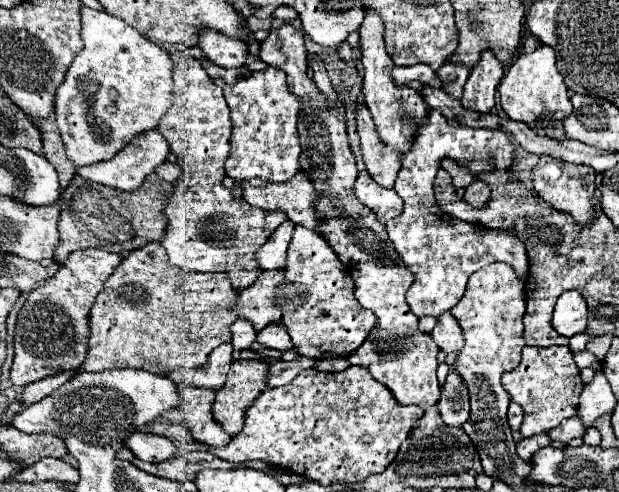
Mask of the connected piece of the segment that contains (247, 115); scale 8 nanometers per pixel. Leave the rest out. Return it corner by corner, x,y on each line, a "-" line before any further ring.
268,66
262,72
252,72
236,84
224,86
224,98
230,106
232,138
226,174
234,180
260,178
269,182
284,182
300,171
300,140
298,140
298,110
300,102
290,94
286,74

